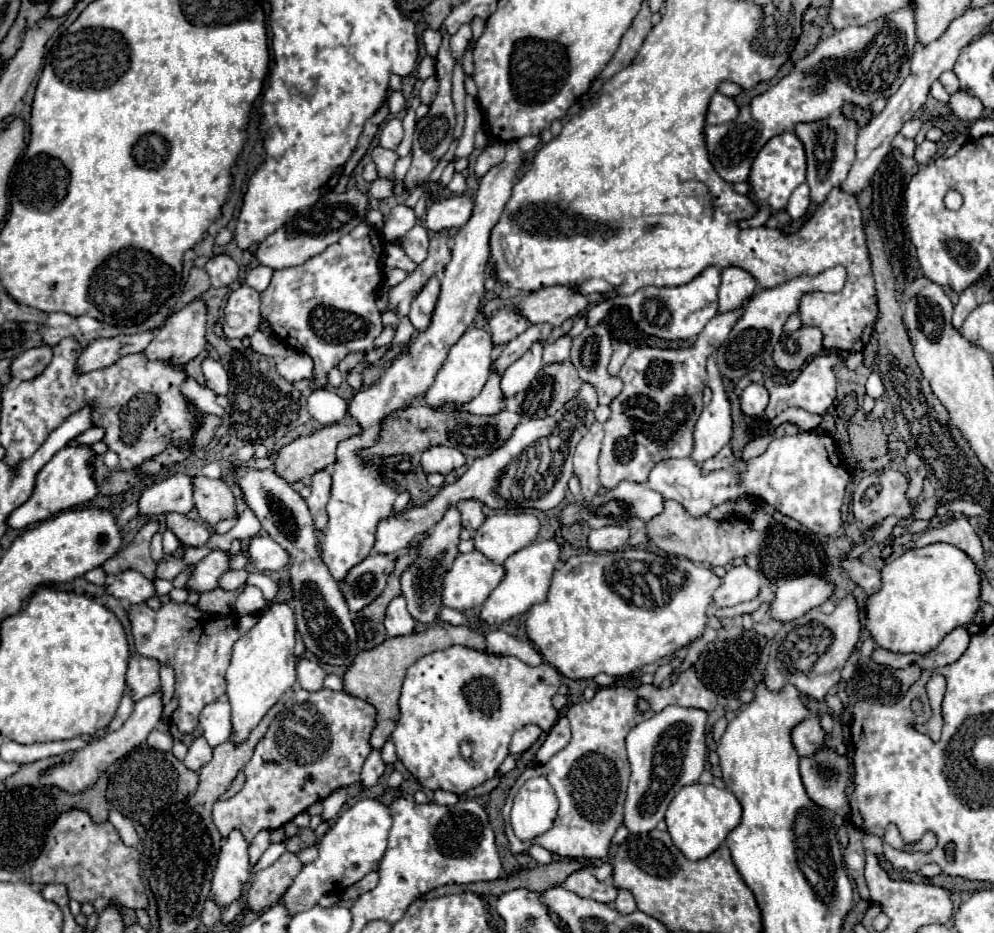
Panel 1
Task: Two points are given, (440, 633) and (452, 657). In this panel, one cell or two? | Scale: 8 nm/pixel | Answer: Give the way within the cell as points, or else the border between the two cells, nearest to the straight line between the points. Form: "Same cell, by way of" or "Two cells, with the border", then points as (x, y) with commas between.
Two cells, with the border (398, 716), (398, 701), (403, 680), (407, 670), (419, 658), (431, 654), (431, 652), (446, 650), (456, 645), (485, 651)

